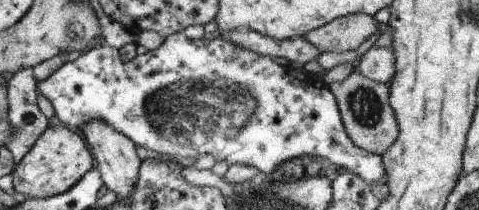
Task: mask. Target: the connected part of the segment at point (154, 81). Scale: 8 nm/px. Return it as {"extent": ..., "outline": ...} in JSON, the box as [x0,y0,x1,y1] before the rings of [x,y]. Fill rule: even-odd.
{"extent":[35,31,387,185],"outline":[[[183,31],[170,34],[163,39],[163,42],[159,44],[157,49],[152,49],[141,55],[135,55],[135,58],[129,60],[129,62],[121,60],[117,49],[111,48],[107,44],[100,44],[87,52],[81,53],[75,60],[71,62],[66,61],[44,80],[35,81],[35,84],[37,92],[47,99],[53,107],[53,122],[65,125],[66,127],[69,126],[69,128],[80,128],[83,124],[87,124],[87,122],[103,120],[107,126],[111,126],[113,130],[121,132],[123,136],[127,136],[135,146],[141,146],[141,148],[151,150],[151,152],[168,154],[174,158],[195,158],[201,156],[201,154],[211,154],[215,161],[221,160],[221,162],[226,162],[228,165],[243,164],[243,166],[253,166],[253,168],[257,168],[263,174],[273,172],[285,160],[299,158],[299,156],[317,156],[317,158],[327,160],[328,164],[337,169],[345,168],[345,170],[356,174],[368,185],[374,183],[385,184],[385,178],[387,178],[385,168],[383,168],[381,162],[381,155],[371,154],[355,146],[349,140],[345,128],[343,128],[335,98],[319,76],[307,73],[301,68],[292,69],[289,66],[280,66],[267,55],[257,54],[257,52],[233,46],[229,40],[225,40],[218,33],[199,40],[189,40],[183,34]]]}

